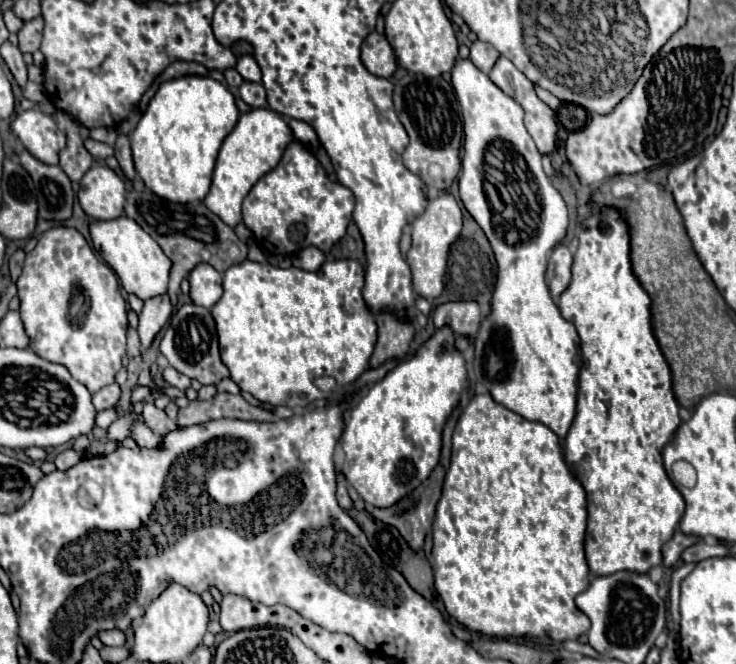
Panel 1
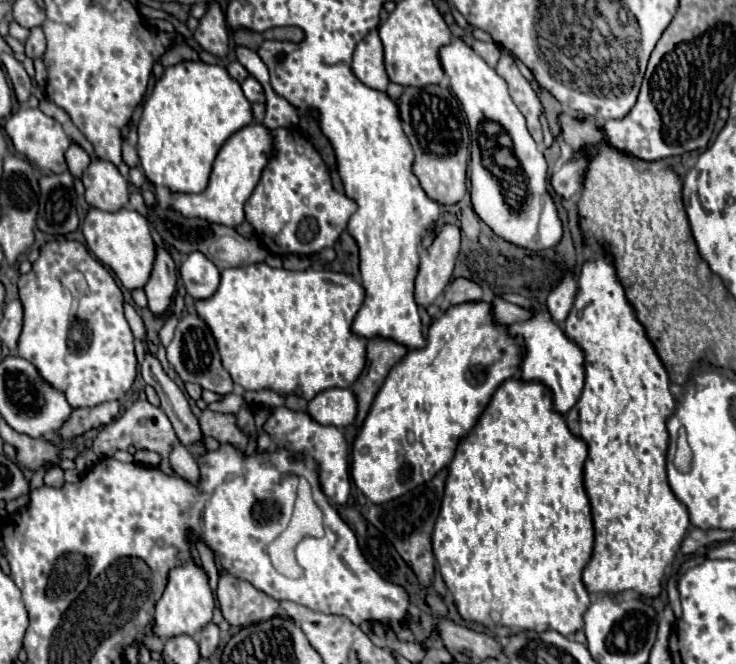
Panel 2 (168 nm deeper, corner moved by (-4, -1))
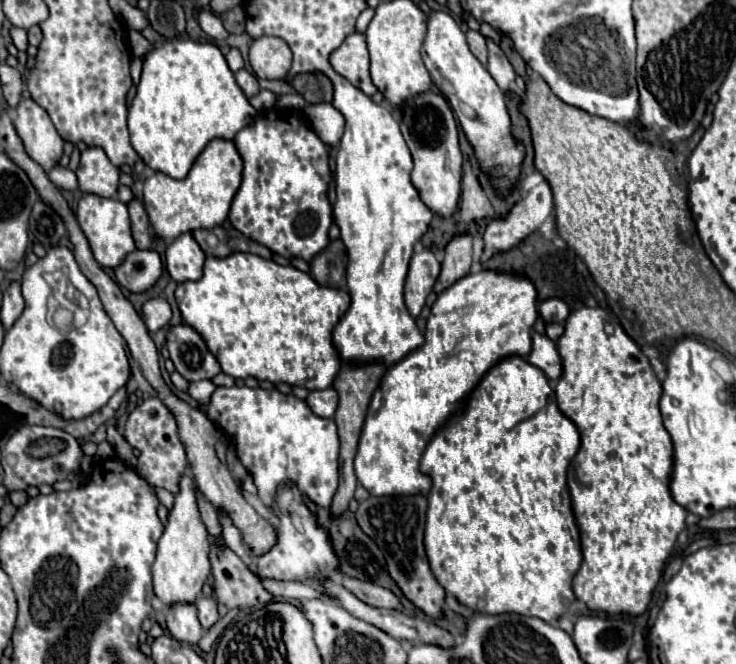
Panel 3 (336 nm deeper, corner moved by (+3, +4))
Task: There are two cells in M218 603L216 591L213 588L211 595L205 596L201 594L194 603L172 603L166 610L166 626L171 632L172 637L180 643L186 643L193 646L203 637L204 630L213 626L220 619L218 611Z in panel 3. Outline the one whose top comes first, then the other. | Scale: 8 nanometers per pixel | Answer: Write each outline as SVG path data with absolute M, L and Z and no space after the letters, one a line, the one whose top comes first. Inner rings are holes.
M214 588L211 590L211 595L205 596L201 594L195 600L194 605L197 606L198 619L201 622L201 626L203 626L203 630L209 629L209 627L213 626L220 619L217 609L219 604Z
M172 603L166 610L166 626L180 643L193 646L203 637L203 626L194 603Z

